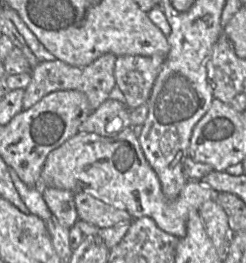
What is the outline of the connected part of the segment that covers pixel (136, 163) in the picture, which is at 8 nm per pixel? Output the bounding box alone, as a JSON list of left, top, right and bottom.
[39,127,218,239]

